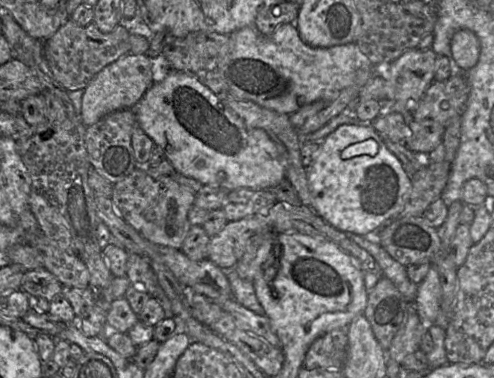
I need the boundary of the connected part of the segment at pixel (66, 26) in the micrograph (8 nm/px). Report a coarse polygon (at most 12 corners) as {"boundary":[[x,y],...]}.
{"boundary":[[69,18],[43,41],[54,78],[84,90],[130,53],[129,30]]}

